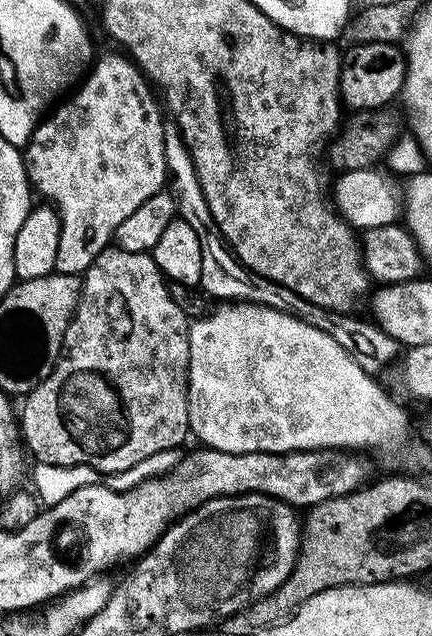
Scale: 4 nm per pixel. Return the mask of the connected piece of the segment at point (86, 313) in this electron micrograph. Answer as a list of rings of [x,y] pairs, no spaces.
[[[110,246],[100,252],[95,258],[95,262],[91,262],[91,266],[83,274],[81,281],[81,297],[77,303],[77,309],[73,315],[73,321],[67,326],[67,334],[65,335],[65,345],[61,347],[61,356],[57,360],[56,366],[51,370],[51,374],[43,382],[39,382],[39,386],[35,386],[35,390],[31,390],[28,396],[24,397],[22,408],[19,408],[19,436],[29,447],[29,452],[34,456],[33,460],[38,464],[53,464],[55,467],[91,467],[100,474],[108,474],[119,471],[127,471],[131,467],[135,467],[139,463],[143,463],[153,454],[158,454],[159,451],[171,451],[180,449],[181,443],[184,442],[185,436],[190,435],[189,430],[189,326],[191,320],[183,314],[183,310],[179,310],[179,306],[175,306],[175,302],[169,293],[169,284],[164,276],[161,275],[159,266],[154,262],[152,255],[148,252],[132,252],[131,250],[123,250],[116,246]]]

